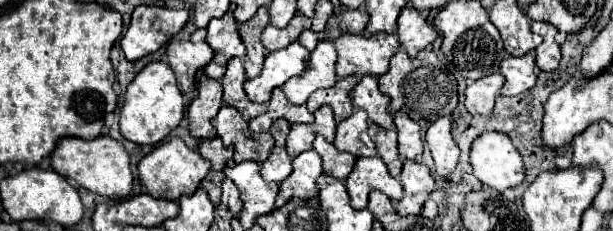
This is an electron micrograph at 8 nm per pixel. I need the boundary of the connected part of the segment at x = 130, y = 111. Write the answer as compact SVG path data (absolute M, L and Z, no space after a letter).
M150 62L126 88L124 106L120 110L120 132L134 144L158 144L180 124L182 116L184 100L178 90L174 72L168 68L166 62Z

